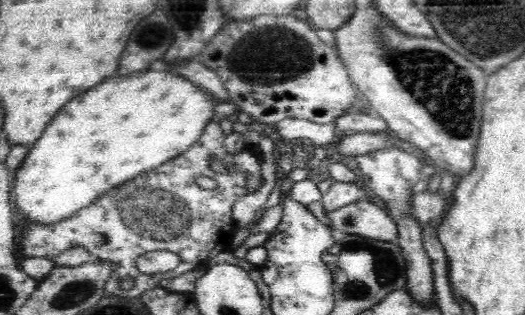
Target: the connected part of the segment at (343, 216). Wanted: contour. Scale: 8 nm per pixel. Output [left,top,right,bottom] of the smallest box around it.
[325,199,399,242]

